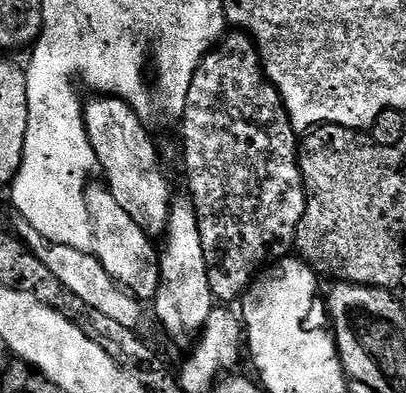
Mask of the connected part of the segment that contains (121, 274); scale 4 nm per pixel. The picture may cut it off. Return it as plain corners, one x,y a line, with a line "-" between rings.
88,182
85,201
87,212
91,218
93,229
93,245
90,250
105,265
105,273
113,277
117,286
126,289
129,294
134,295
140,301
154,300
155,294
159,291
159,251
153,244
152,236
121,209
117,197
108,189
106,182

